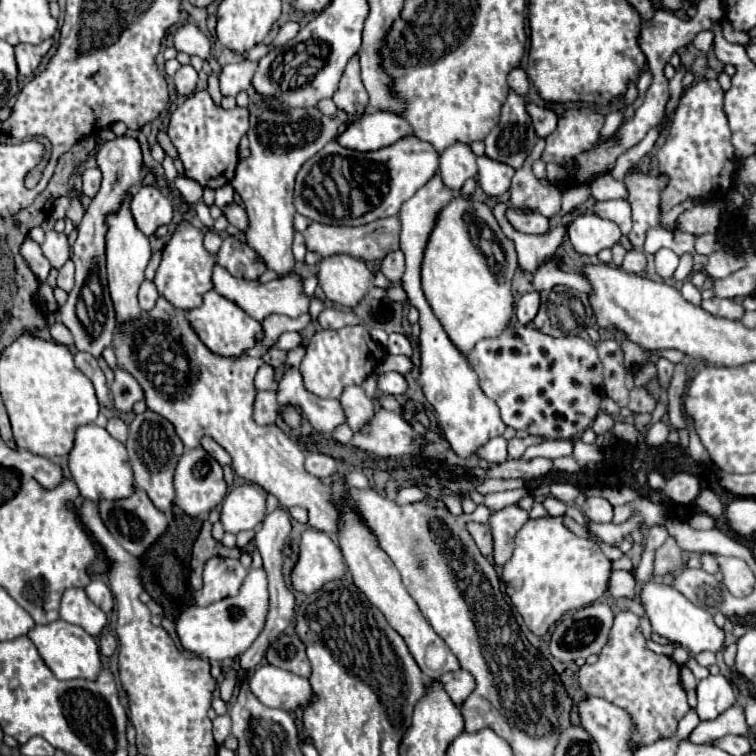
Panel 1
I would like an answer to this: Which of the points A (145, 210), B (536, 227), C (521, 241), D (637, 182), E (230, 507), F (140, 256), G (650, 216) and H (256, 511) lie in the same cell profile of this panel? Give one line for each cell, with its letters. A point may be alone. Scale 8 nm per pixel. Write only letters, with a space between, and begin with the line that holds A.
A
B
C
D G
E H
F

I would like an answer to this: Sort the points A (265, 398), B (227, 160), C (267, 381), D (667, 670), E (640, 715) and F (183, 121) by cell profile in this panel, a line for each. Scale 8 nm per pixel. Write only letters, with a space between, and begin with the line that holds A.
A
B F
C
D E

